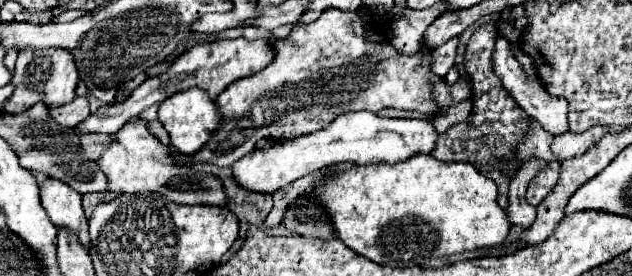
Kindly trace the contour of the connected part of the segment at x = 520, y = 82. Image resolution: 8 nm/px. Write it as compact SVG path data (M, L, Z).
M497 36L497 42L495 42L495 48L493 48L493 68L495 68L495 74L499 76L499 80L503 82L505 90L515 98L515 102L529 114L533 116L549 134L557 136L557 134L563 134L569 130L567 126L567 102L559 96L551 96L545 92L543 86L537 84L535 78L527 78L519 66L519 62L515 60L513 52L511 52L511 46L507 42L507 38L503 36Z

